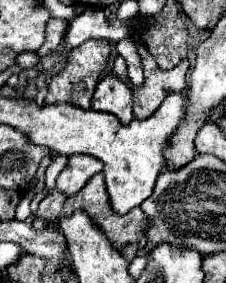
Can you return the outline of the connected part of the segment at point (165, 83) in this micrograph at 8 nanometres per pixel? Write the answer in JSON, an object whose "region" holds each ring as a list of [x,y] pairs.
{"region":[[[136,43],[136,47],[142,57],[146,81],[142,87],[132,87],[134,119],[148,119],[170,93],[184,91],[186,71],[188,71],[190,63],[182,61],[172,71],[160,71],[154,57],[146,51],[146,47],[142,43]]]}

